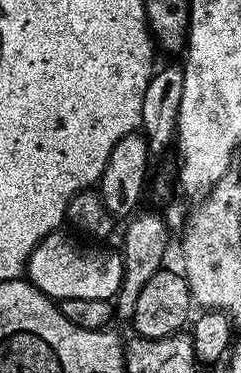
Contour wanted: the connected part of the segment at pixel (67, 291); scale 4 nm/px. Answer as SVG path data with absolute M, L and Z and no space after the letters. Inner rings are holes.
M62 230L51 232L33 249L27 259L26 278L41 293L50 299L62 301L73 297L89 297L90 299L114 300L123 289L123 256L118 250L111 247L90 247L87 243L78 243L76 236L63 235Z

